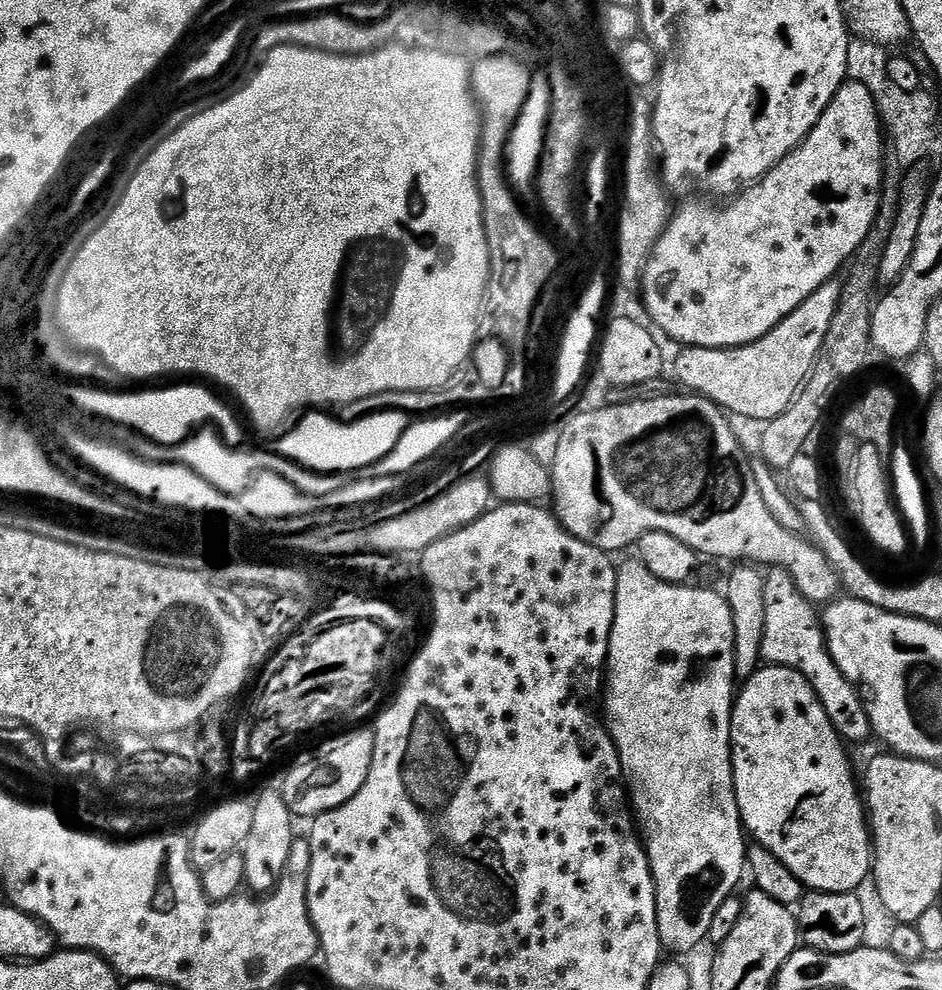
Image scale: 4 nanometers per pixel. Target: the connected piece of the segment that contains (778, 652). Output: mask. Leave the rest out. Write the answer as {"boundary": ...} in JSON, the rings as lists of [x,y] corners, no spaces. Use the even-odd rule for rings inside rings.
{"boundary":[[[773,567],[765,575],[764,585],[766,634],[762,637],[761,661],[768,666],[789,668],[802,674],[802,678],[810,682],[814,694],[822,702],[841,740],[849,745],[866,743],[868,736],[873,735],[872,723],[868,720],[868,713],[864,711],[859,691],[840,673],[840,667],[833,662],[832,656],[828,653],[824,626],[817,609],[809,600],[802,598],[802,594],[796,589],[796,583],[792,581],[791,574],[786,570]]]}

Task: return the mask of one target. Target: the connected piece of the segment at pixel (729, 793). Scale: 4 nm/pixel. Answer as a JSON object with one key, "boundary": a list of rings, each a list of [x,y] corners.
{"boundary":[[[632,558],[623,565],[622,563],[616,569],[616,609],[614,610],[614,626],[610,634],[610,646],[608,647],[608,663],[606,665],[606,683],[602,688],[602,705],[604,704],[604,712],[602,708],[602,719],[612,735],[614,746],[618,750],[618,758],[620,765],[624,771],[624,782],[626,791],[630,797],[630,807],[634,813],[635,819],[638,821],[639,831],[642,833],[642,843],[648,853],[648,861],[650,862],[650,870],[654,878],[654,886],[656,887],[656,913],[658,914],[658,934],[660,935],[661,949],[674,952],[673,954],[681,954],[693,949],[698,942],[708,939],[708,931],[710,930],[710,922],[714,922],[714,913],[718,911],[718,906],[722,906],[722,902],[726,902],[726,898],[733,895],[737,891],[736,887],[740,884],[740,879],[746,876],[746,829],[740,822],[740,811],[738,810],[738,802],[736,801],[736,791],[734,790],[734,778],[732,777],[732,706],[734,703],[734,693],[738,688],[736,671],[734,670],[734,618],[730,614],[730,606],[727,599],[723,595],[720,596],[716,592],[711,592],[708,586],[706,588],[692,588],[693,586],[685,586],[683,584],[667,584],[658,578],[654,578],[654,574],[650,574],[650,570],[646,570],[646,566],[639,558]]]}

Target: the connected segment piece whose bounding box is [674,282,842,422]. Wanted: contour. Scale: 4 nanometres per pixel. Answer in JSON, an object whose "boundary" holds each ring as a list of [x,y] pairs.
{"boundary":[[[839,283],[823,284],[814,294],[810,294],[810,298],[802,302],[802,306],[798,306],[798,310],[791,312],[781,324],[774,326],[774,330],[770,330],[753,344],[743,344],[740,348],[681,347],[680,353],[676,356],[676,374],[674,374],[679,387],[697,396],[705,396],[707,400],[714,402],[733,417],[745,416],[748,420],[760,420],[759,422],[778,418],[796,401],[800,389],[808,383],[808,375],[812,373],[817,360],[820,359],[826,334],[830,330],[830,322],[834,322],[834,314],[838,310],[841,291]]]}

